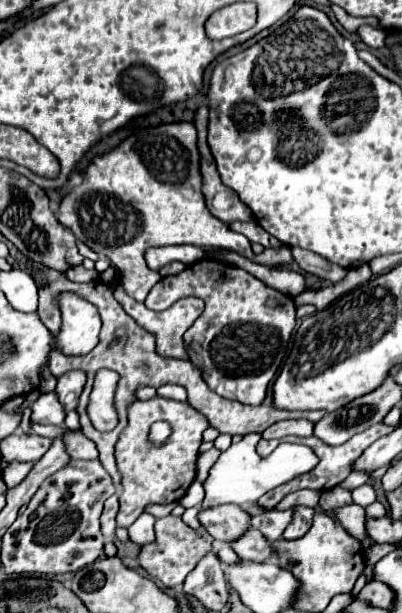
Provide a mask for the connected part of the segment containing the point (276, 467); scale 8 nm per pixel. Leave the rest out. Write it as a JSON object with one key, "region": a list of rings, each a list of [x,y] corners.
{"region":[[[245,434],[241,442],[231,444],[211,466],[209,476],[203,482],[205,488],[205,500],[201,504],[203,508],[217,506],[217,504],[245,506],[249,502],[257,502],[271,488],[309,472],[317,464],[317,456],[311,452],[311,448],[301,444],[279,444],[267,458],[261,458],[255,452],[255,444],[259,442],[259,438],[261,438],[259,434]]]}

